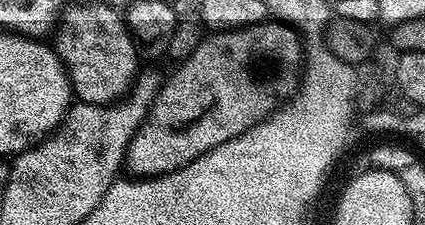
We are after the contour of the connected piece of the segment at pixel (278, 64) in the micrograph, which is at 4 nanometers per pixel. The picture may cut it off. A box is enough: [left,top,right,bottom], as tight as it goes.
[125,21,301,177]

